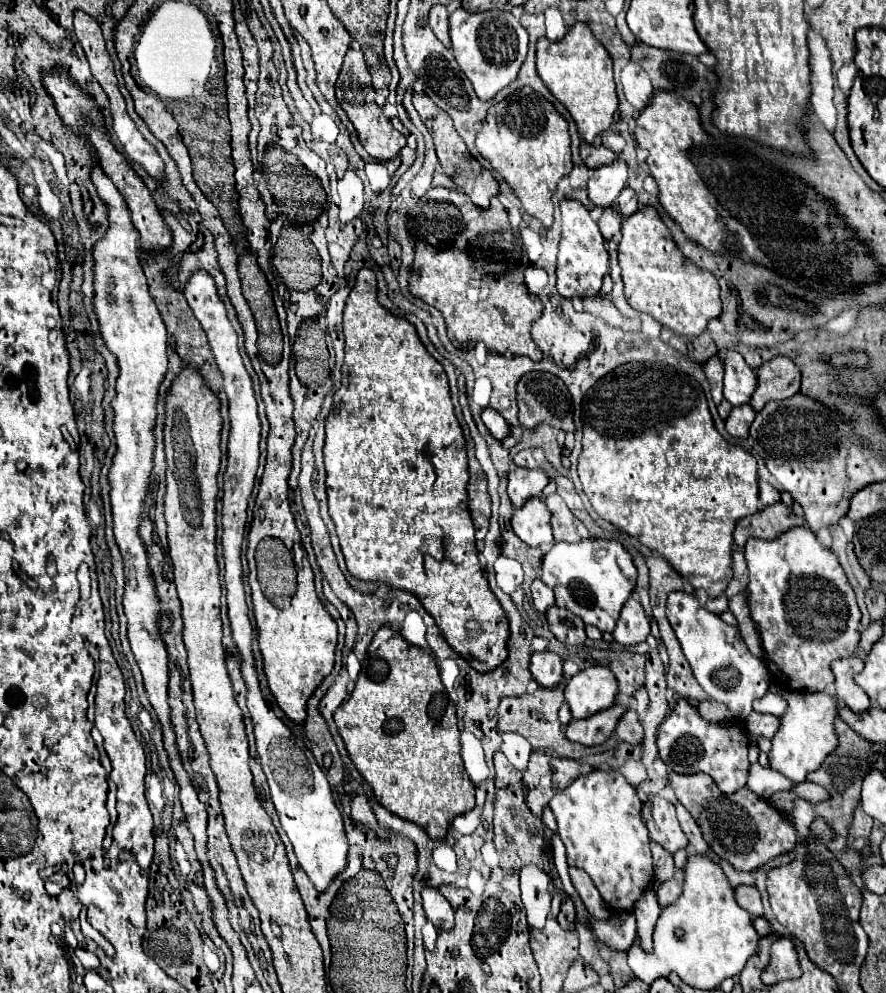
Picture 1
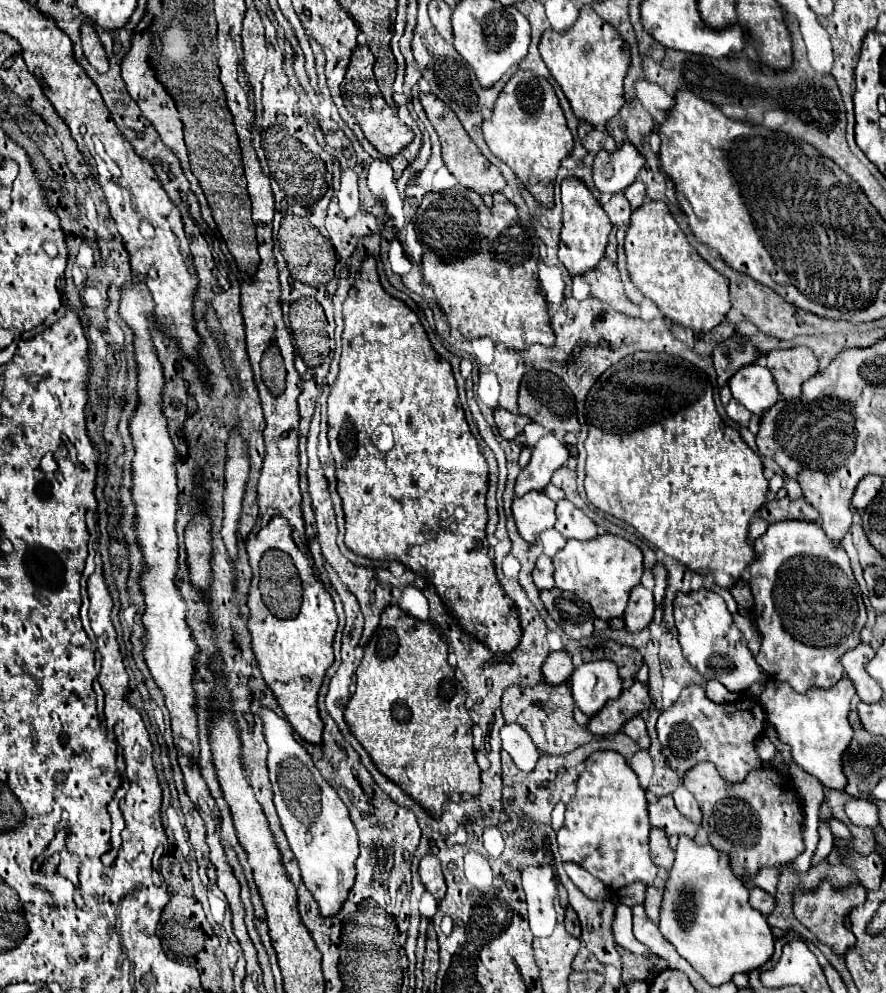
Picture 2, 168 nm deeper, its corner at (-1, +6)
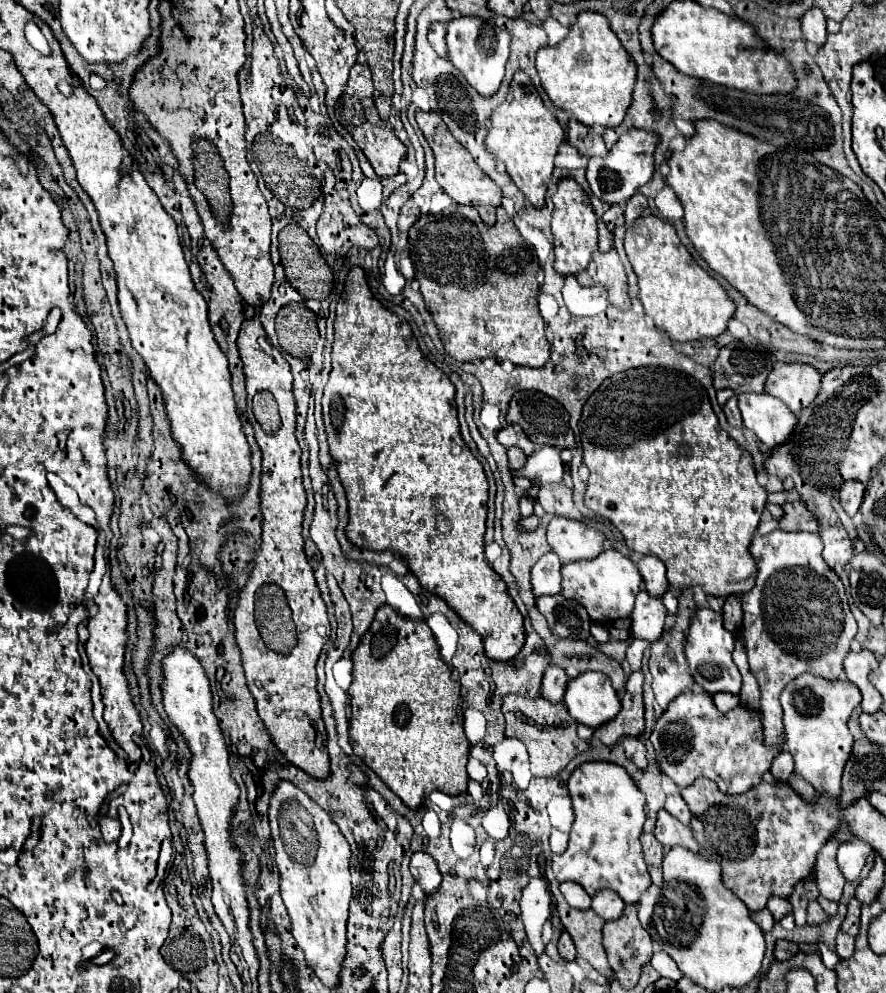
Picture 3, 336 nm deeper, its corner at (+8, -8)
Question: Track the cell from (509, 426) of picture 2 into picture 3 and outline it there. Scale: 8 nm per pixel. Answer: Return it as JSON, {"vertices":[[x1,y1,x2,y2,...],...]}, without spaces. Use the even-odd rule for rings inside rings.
{"vertices":[[513,423,513,425,505,427,505,429,499,429,497,431,497,441,507,449,509,447,519,447,525,455,531,455,533,449,535,449,535,445,527,439,527,435,523,433,523,429,517,423]]}

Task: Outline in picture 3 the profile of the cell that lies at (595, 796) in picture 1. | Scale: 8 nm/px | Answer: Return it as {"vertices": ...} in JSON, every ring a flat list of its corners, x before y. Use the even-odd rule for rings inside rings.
{"vertices":[[607,761,579,765,571,773,567,787,573,799,575,821,569,831,567,849,551,857,555,877,583,885,589,895,611,889,619,893,627,905,637,903,643,891,651,887,639,843,645,823,645,795,623,767]]}

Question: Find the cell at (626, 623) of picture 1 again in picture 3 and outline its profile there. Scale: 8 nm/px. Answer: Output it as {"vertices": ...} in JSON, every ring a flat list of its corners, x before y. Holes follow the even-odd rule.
{"vertices":[[639,591,635,599,635,609,631,613,631,639,647,639,657,641,665,629,665,607,661,599,649,597,649,593]]}

